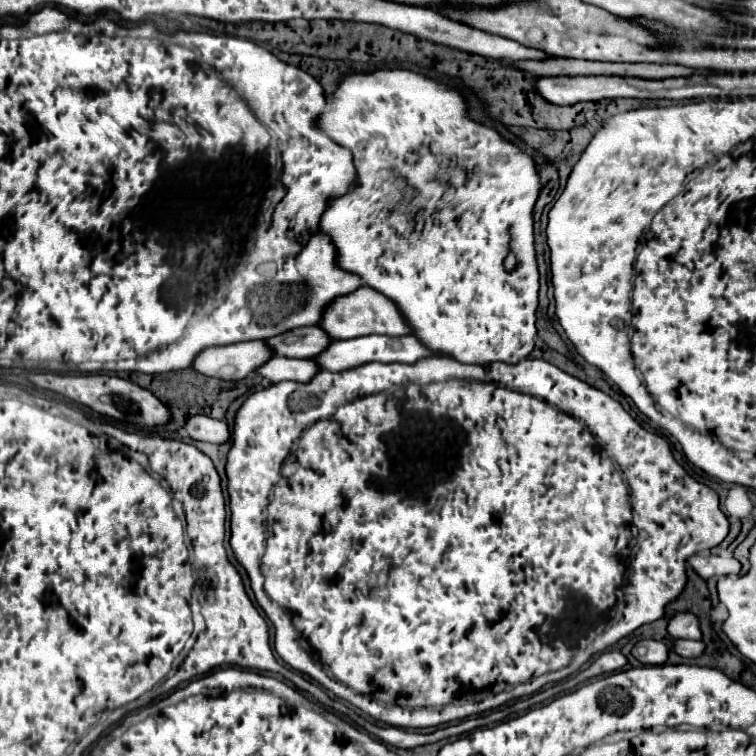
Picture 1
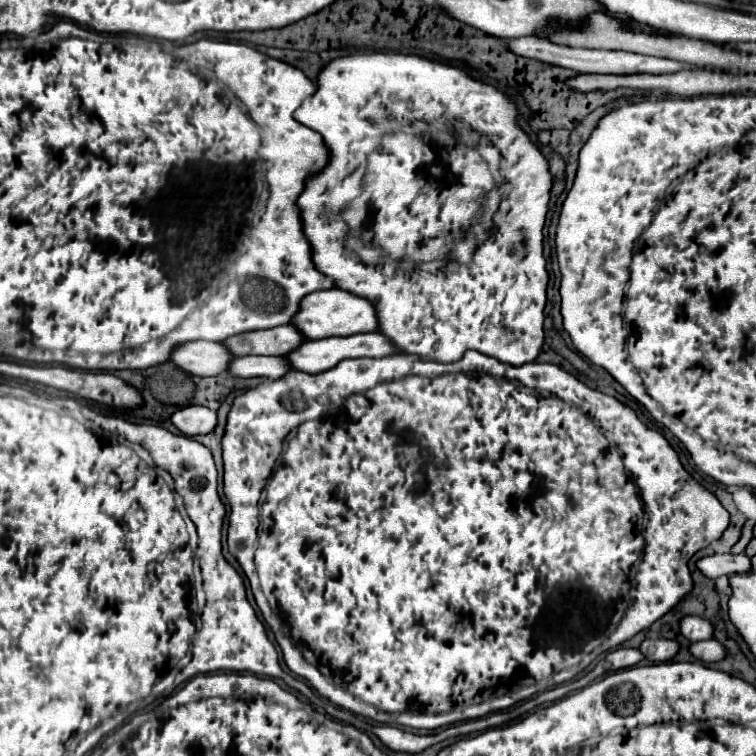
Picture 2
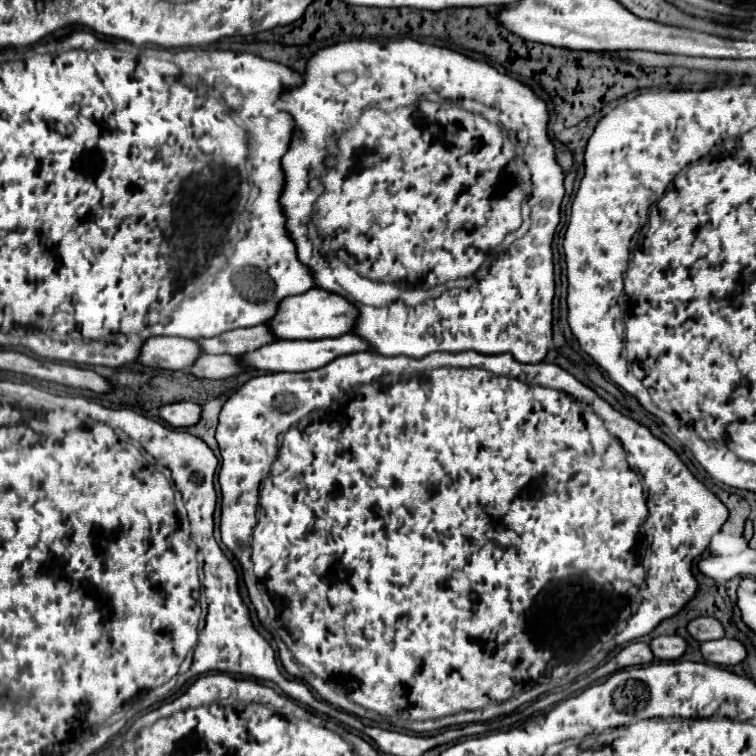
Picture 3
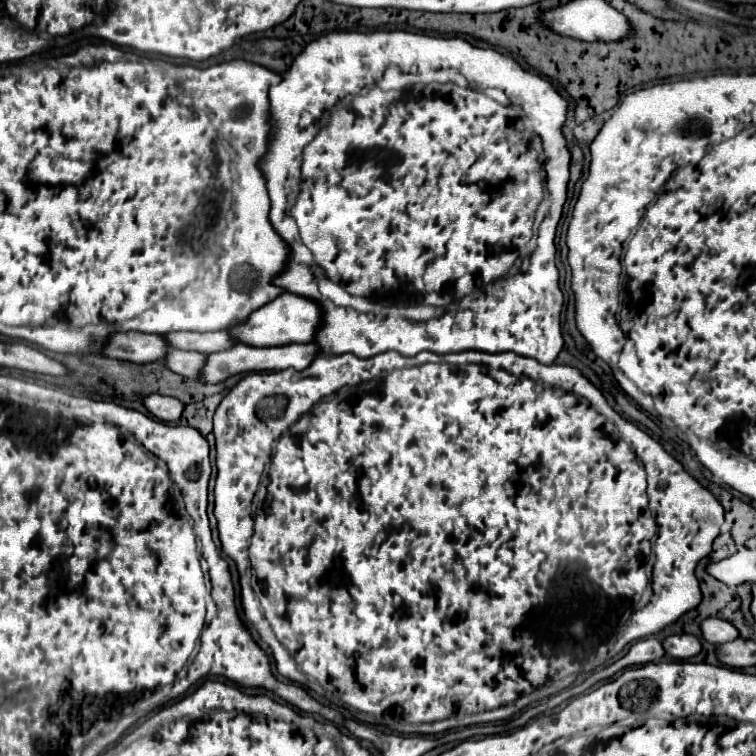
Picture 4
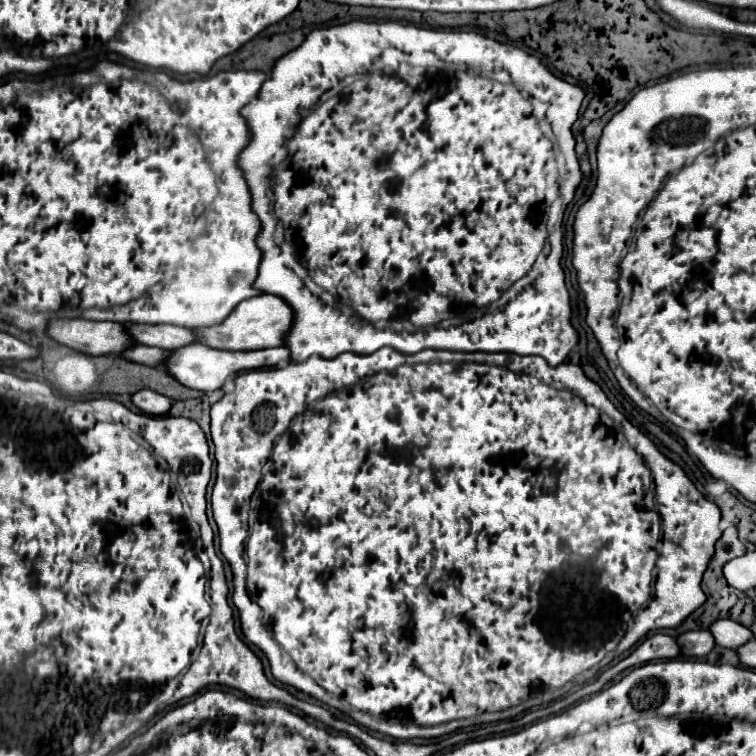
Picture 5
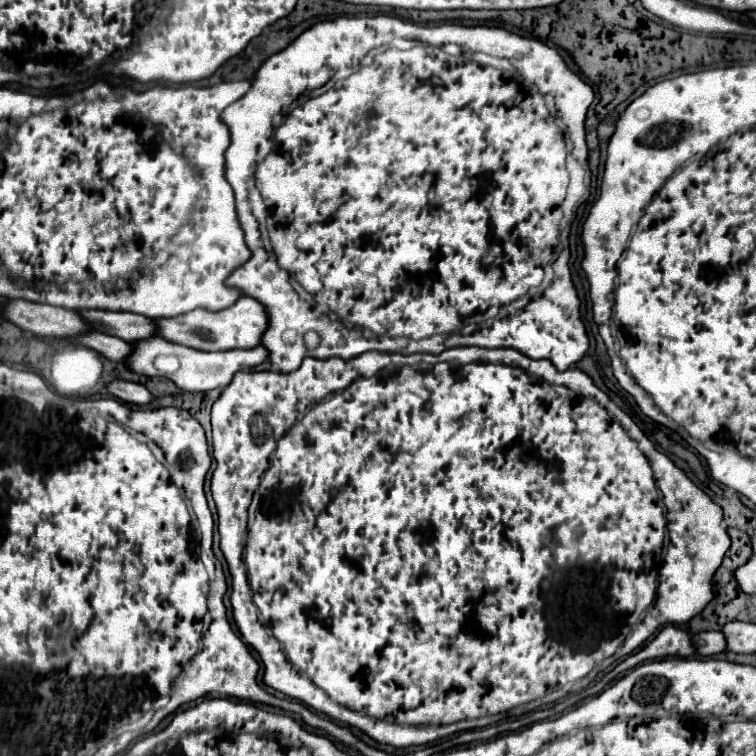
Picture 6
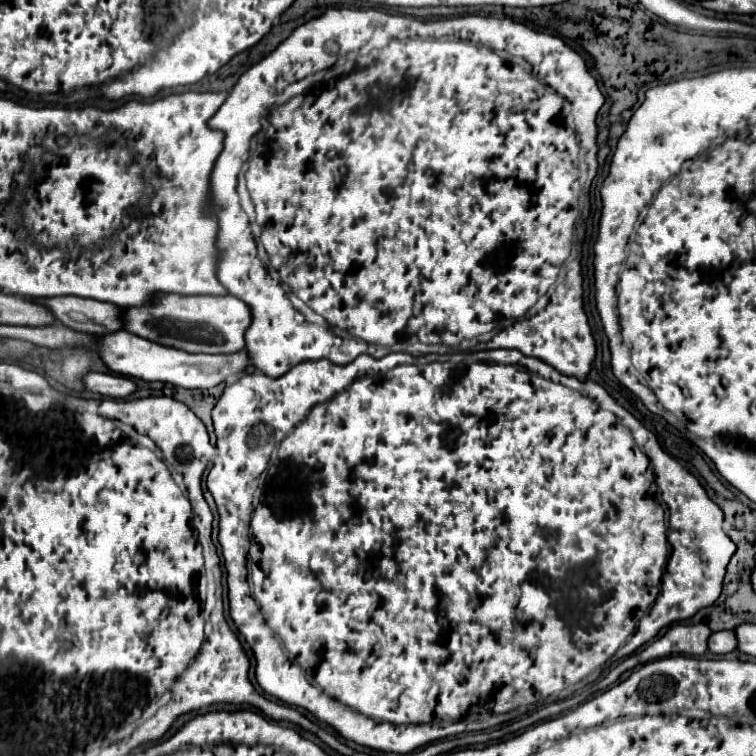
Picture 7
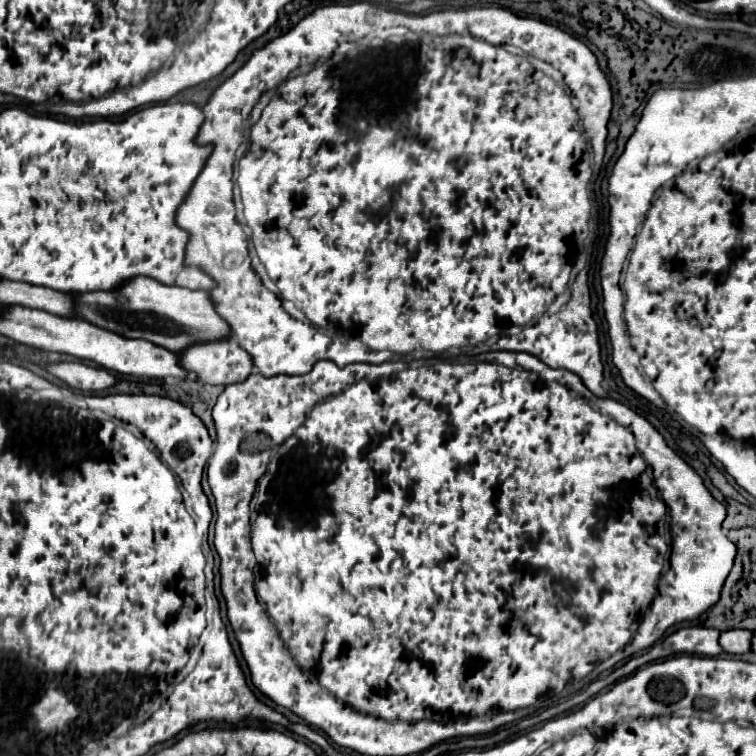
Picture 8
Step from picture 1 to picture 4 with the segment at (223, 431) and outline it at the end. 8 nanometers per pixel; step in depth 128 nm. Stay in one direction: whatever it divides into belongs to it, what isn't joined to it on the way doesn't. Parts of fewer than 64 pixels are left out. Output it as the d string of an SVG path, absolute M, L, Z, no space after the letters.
M150 394L144 398L144 406L152 416L164 422L176 422L182 416L184 404L178 398L172 396L160 396L160 394Z

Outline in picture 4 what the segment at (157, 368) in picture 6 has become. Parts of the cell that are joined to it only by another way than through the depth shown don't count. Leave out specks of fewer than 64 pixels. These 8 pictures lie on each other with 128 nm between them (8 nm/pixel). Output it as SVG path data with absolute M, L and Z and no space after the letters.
M236 344L236 348L228 348L228 352L214 352L208 354L208 364L204 364L204 376L200 376L202 382L206 384L220 384L230 376L236 374L244 374L244 372L264 372L264 370L286 370L286 368L294 368L294 370L302 370L306 366L310 366L310 362L316 358L318 348L316 344L288 344L288 346L274 346L274 348L254 348L254 346L246 346L246 344Z

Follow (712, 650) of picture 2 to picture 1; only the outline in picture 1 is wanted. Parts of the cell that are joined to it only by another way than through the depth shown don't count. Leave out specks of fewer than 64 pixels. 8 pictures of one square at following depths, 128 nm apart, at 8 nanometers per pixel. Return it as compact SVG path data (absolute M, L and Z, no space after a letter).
M676 640L674 650L676 654L684 656L684 658L698 658L704 654L706 644L704 642L696 642L696 640Z

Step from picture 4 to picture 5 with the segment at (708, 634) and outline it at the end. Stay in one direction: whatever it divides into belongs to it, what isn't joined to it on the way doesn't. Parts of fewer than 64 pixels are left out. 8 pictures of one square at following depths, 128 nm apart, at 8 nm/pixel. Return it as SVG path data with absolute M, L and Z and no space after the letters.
M716 620L710 626L710 632L714 634L718 646L732 648L732 650L740 648L742 644L746 644L746 642L750 642L754 638L752 630L748 630L746 626L734 622L734 620Z

